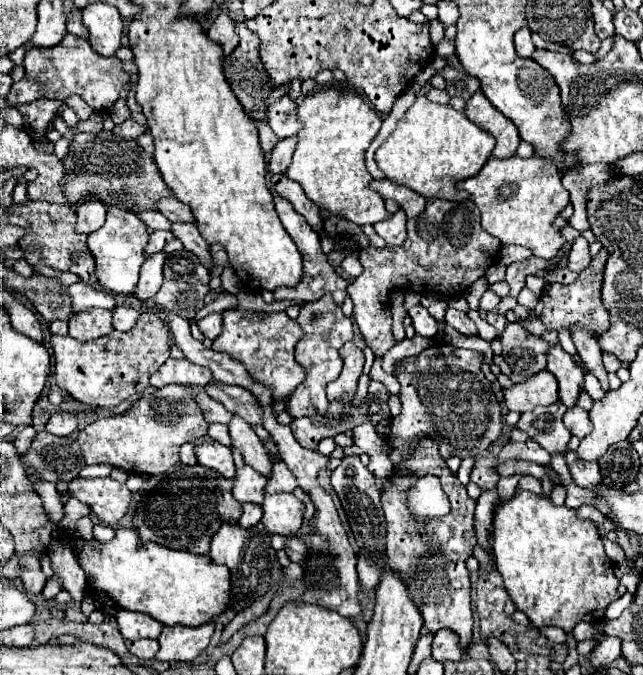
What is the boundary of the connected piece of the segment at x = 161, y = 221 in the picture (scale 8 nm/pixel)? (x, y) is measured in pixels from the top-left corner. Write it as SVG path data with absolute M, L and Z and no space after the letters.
M141 211L139 217L147 223L149 229L167 229L167 231L171 231L171 223L159 211Z

